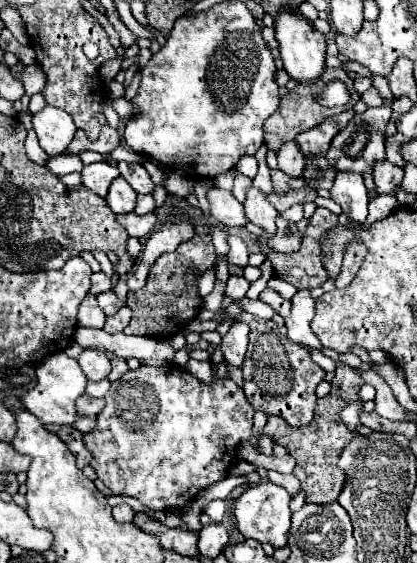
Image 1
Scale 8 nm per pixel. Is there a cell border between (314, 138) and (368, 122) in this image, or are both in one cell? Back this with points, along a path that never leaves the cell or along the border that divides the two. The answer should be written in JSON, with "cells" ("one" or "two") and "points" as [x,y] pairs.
{"cells":"two","points":[[323,159],[333,137],[340,130],[348,126],[355,114]]}

